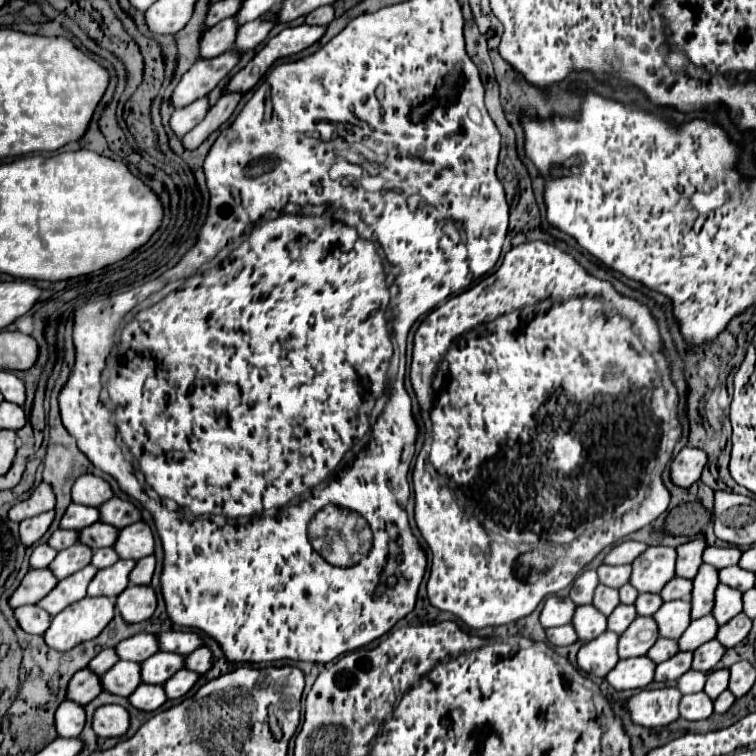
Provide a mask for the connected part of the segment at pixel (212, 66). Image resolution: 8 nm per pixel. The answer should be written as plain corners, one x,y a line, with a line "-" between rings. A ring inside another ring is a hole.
228,50
226,54
220,54
216,58
200,58
180,80
172,94
172,106
182,108
186,104
192,104
198,98
204,98
210,94
222,78
230,74
230,70
240,62
238,50

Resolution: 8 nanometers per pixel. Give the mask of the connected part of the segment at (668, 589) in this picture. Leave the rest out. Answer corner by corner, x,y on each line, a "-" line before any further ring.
672,578
666,586
664,586
664,590
660,592
660,596
662,596
662,600
664,602
670,602
670,600
690,600
690,590
692,590
692,582
690,580
686,580
686,578

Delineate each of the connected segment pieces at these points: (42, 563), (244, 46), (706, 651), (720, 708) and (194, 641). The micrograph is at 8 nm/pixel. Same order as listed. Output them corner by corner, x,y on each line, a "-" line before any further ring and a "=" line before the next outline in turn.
38,544
30,556
30,566
32,568
48,568
48,564
56,558
56,550
50,548
48,544
=
278,8
266,12
262,18
256,18
254,22
246,22
240,26
238,30
238,36
236,36
236,44
234,48
238,48
240,52
244,50
250,50
254,48
256,44
260,44
268,34
270,30
278,24
=
710,640
704,646
700,646
698,650
694,650
692,668
702,670
702,672
710,672
722,660
724,654
726,654
726,648
718,640
=
726,690
726,692
722,692
716,700
714,700
714,712
718,712
718,714
724,714
732,704
734,704
734,700
736,700
736,696
730,692
730,690
=
162,632
158,634
160,650
176,652
176,654
192,654
194,650
204,646
204,640
196,632

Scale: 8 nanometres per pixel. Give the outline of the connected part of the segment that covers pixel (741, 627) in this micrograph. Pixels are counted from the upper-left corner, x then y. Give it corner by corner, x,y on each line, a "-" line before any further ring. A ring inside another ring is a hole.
740,612
740,614
734,616
730,622
726,622
724,626
720,626
716,638
718,638
726,648
734,648
734,646
738,646
738,644
748,636
750,630
752,630
752,620
746,618
746,614

